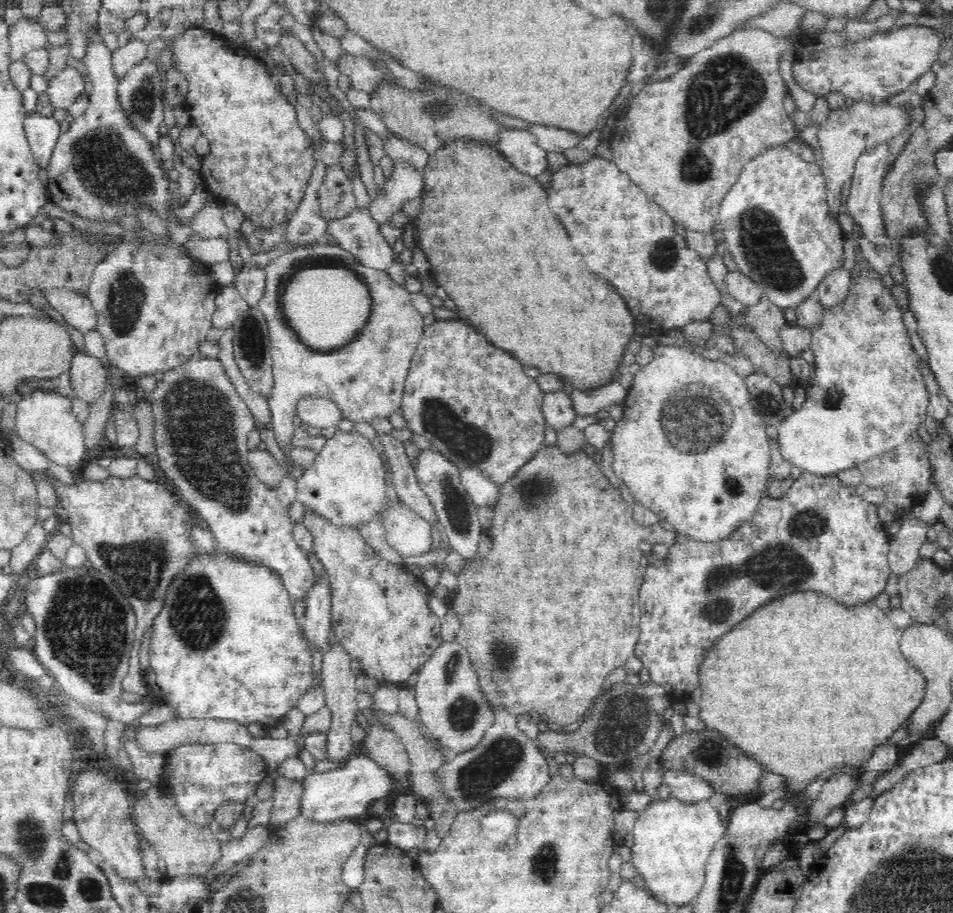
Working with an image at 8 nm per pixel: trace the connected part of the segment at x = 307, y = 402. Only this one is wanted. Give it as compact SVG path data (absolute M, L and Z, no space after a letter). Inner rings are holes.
M306 397L297 404L297 417L314 428L338 428L342 413L338 405L327 398Z

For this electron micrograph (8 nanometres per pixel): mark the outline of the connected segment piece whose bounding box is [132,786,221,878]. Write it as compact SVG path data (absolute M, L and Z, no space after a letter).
M156 786L147 789L144 800L133 800L133 818L138 833L164 860L167 878L210 870L220 860L220 842L212 835L211 828L200 829L186 825L186 821L178 817L172 803L170 797L166 797Z

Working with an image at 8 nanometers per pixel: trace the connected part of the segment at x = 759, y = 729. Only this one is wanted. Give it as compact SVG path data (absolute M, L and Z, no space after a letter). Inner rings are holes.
M792 594L782 600L774 600L762 608L758 616L752 620L744 622L742 628L732 630L718 642L718 650L714 656L710 652L706 653L706 660L702 663L699 672L699 686L702 692L701 702L699 703L699 717L705 724L705 728L720 733L724 739L728 740L730 745L734 744L738 750L748 754L754 762L758 762L766 772L774 772L782 776L782 786L788 788L793 794L806 790L806 786L813 782L817 776L823 772L832 770L832 768L854 768L857 771L865 770L865 762L872 758L877 746L884 744L888 738L894 736L894 732L909 720L912 714L917 710L922 702L927 685L926 679L916 668L910 666L909 662L900 654L899 640L901 639L903 629L896 627L888 619L888 616L877 605L870 602L863 605L847 607L839 602L828 600L825 594ZM758 640L764 646L766 640L766 650L754 650L754 642Z

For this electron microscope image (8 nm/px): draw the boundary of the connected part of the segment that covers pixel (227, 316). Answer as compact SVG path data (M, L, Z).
M234 285L221 287L215 301L217 309L213 316L213 327L224 331L233 328L238 316L250 308Z

